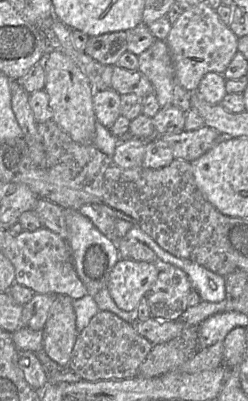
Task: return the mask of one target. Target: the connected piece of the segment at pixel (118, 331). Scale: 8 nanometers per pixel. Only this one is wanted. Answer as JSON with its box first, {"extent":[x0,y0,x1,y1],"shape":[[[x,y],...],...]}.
{"extent":[68,310,152,381],"shape":[[[99,310],[78,334],[68,368],[86,381],[132,378],[137,376],[151,348],[152,343],[140,336],[132,324],[112,312]]]}

